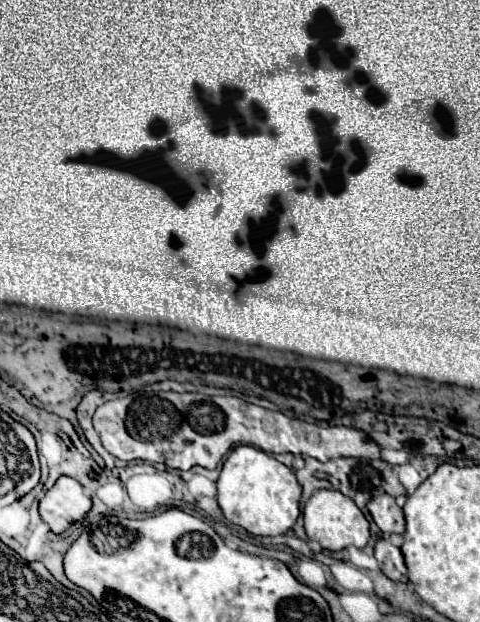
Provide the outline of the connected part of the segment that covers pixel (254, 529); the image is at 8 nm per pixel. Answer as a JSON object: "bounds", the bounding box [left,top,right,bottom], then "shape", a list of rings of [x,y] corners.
{"bounds":[218,445,302,535],"shape":[[[238,445],[226,459],[218,477],[218,505],[224,517],[252,535],[282,535],[300,515],[302,487],[284,463],[252,445]]]}

